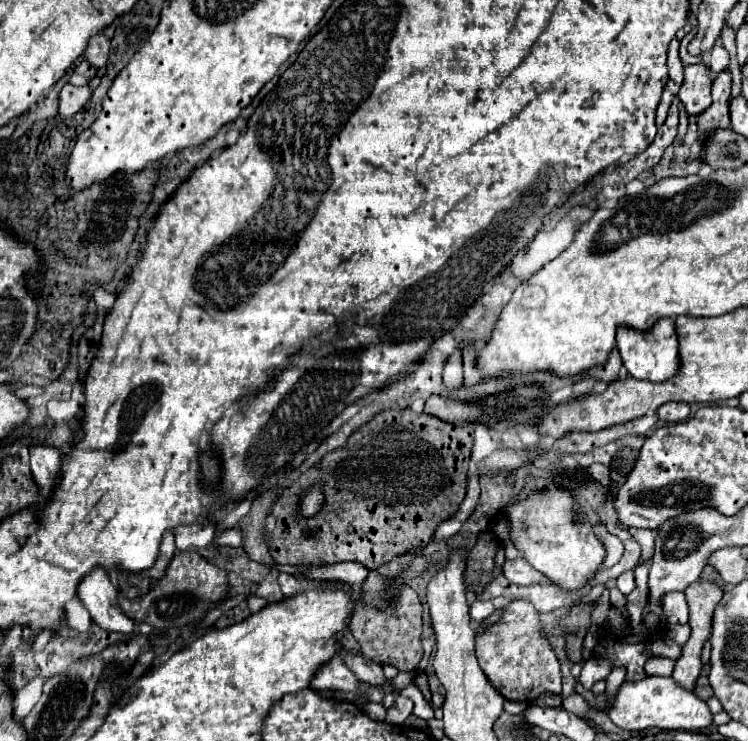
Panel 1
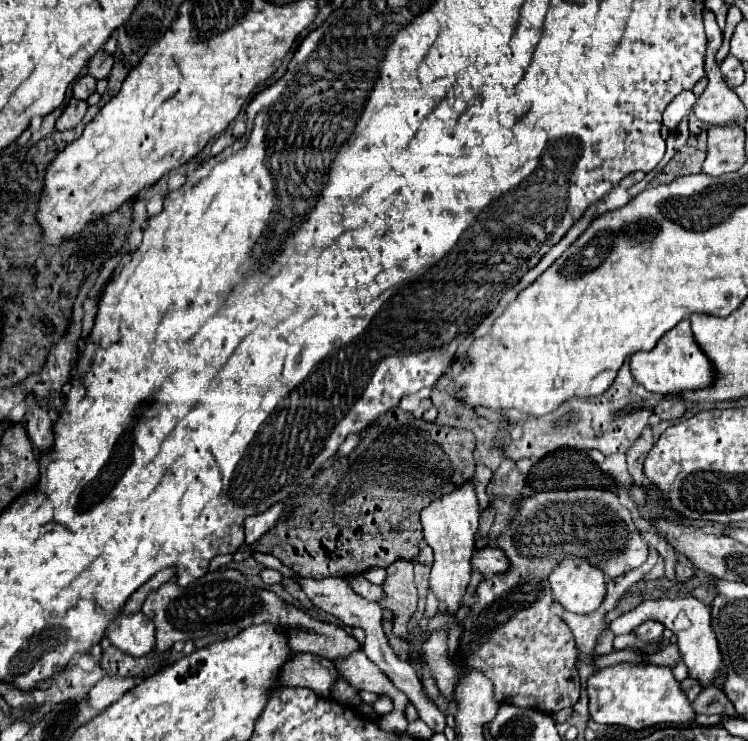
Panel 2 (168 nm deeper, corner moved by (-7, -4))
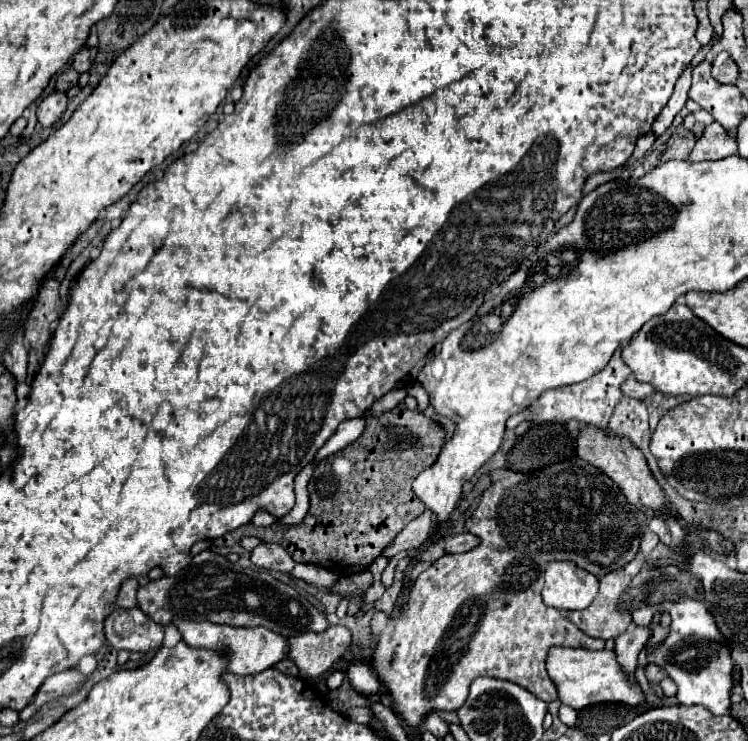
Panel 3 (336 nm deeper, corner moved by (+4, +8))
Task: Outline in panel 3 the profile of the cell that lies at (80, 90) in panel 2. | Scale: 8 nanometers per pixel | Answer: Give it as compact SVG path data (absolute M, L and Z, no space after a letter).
M72 66L66 68L66 70L58 76L58 80L56 80L56 90L66 92L70 86L76 86L76 84L78 84L78 78L80 78L80 74L78 74Z

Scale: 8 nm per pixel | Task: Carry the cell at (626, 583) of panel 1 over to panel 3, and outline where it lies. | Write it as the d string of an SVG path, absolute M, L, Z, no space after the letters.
M678 598L678 600L668 600L658 606L646 604L640 606L632 612L634 624L640 626L650 626L654 612L668 612L672 616L672 626L670 634L666 638L666 644L662 644L660 650L654 650L650 654L650 662L660 664L668 676L676 682L678 686L678 702L684 706L700 704L708 708L714 716L730 716L730 686L732 686L732 660L730 660L730 650L720 636L712 614L702 602L696 602L692 598Z

